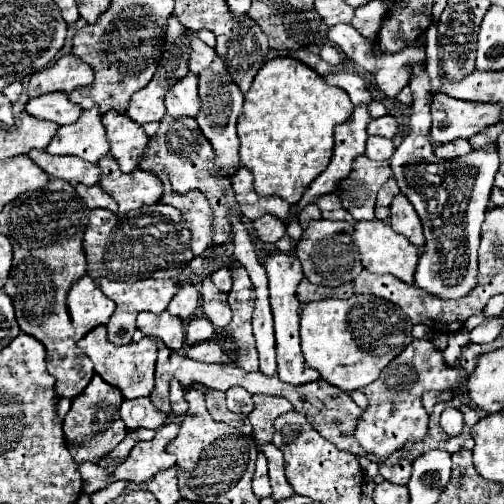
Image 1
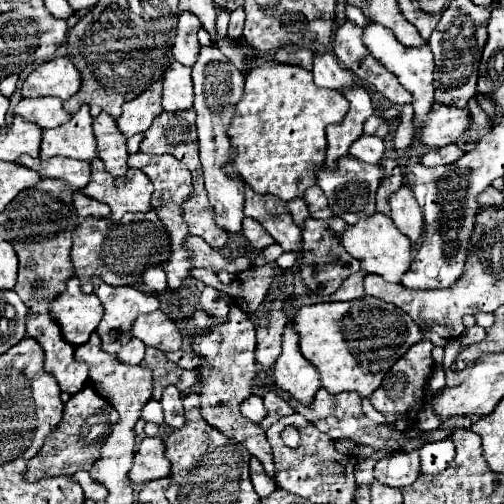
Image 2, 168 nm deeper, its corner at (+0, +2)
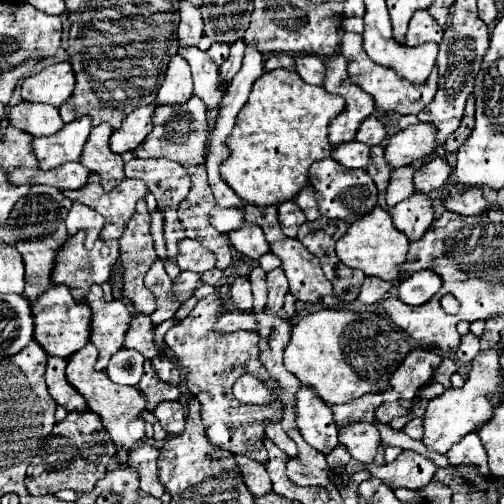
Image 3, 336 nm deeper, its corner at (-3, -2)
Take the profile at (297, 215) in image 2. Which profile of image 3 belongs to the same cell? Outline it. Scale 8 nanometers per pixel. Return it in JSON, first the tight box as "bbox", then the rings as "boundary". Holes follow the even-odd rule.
{"bbox":[277,202,305,238],"boundary":[[[283,202],[277,206],[277,214],[279,214],[279,224],[283,234],[295,238],[299,226],[305,222],[305,214],[301,214],[299,206],[295,202]]]}

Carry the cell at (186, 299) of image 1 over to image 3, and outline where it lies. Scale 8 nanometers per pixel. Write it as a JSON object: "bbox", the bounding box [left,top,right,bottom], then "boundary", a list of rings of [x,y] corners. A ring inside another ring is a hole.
{"bbox":[125,158,189,260],"boundary":[[[133,158],[131,162],[125,164],[125,174],[127,178],[139,178],[143,182],[147,182],[147,188],[155,194],[157,198],[157,206],[161,208],[163,216],[165,216],[165,240],[167,240],[167,254],[171,260],[177,260],[177,244],[179,240],[185,238],[185,230],[177,218],[177,206],[181,204],[181,200],[189,194],[189,174],[187,170],[183,170],[181,164],[171,162],[171,160],[141,160],[141,158]]]}

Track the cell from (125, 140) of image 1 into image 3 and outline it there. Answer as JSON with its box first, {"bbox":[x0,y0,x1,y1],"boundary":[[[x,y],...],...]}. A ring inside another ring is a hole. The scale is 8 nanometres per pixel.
{"bbox":[81,124,125,192],"boundary":[[[99,124],[91,130],[89,140],[83,148],[83,156],[81,156],[81,164],[87,166],[89,172],[99,174],[101,178],[101,186],[109,192],[115,186],[121,184],[121,180],[125,178],[123,174],[123,160],[119,154],[113,154],[109,148],[109,138],[111,138],[113,128],[109,124]]]}

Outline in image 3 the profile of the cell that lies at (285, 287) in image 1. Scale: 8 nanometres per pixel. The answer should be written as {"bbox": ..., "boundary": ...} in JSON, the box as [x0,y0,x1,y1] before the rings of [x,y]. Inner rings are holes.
{"bbox":[297,386,339,454],"boundary":[[[301,386],[297,392],[297,426],[305,442],[321,454],[329,454],[339,444],[331,408],[309,386]]]}

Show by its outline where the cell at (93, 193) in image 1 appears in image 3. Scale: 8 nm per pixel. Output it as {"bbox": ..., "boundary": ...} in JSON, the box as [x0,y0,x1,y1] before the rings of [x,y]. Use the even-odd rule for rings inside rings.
{"bbox":[65,202,105,248],"boundary":[[[73,202],[65,224],[67,224],[69,236],[77,234],[79,230],[85,230],[85,234],[87,234],[85,236],[85,246],[91,248],[93,242],[99,238],[99,232],[101,232],[101,228],[105,224],[105,218],[101,214],[97,214],[95,210],[91,210],[89,206]]]}

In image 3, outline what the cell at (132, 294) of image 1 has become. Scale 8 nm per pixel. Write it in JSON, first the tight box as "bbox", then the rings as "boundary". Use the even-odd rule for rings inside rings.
{"bbox":[83,286,133,370],"boundary":[[[91,286],[83,302],[91,306],[89,342],[95,344],[99,350],[99,360],[95,364],[95,370],[105,370],[109,358],[117,350],[121,350],[133,314],[121,300],[105,302],[101,286]]]}

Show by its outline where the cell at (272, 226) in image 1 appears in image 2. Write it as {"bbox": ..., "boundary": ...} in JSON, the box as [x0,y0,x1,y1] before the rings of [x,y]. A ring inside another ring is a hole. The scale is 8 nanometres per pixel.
{"bbox":[242,218,274,250],"boundary":[[[244,218],[242,232],[244,232],[246,240],[250,242],[250,246],[254,246],[258,250],[264,250],[266,246],[270,246],[274,242],[274,238],[270,238],[270,234],[264,230],[264,226],[258,224],[254,218]]]}

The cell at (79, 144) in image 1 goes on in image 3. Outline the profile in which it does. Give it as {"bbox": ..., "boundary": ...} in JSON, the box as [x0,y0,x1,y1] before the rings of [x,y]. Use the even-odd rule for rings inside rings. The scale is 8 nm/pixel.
{"bbox":[33,116,91,170],"boundary":[[[83,116],[65,124],[59,134],[35,138],[33,154],[41,170],[51,170],[67,162],[77,162],[81,158],[83,146],[91,132],[91,118]]]}

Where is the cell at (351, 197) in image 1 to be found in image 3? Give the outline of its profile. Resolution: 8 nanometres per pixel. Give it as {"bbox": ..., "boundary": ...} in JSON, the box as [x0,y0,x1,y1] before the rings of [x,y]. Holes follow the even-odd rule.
{"bbox":[309,158,377,224],"boundary":[[[333,158],[319,160],[309,168],[309,184],[317,192],[319,212],[333,220],[345,220],[351,224],[377,206],[377,188],[371,176],[365,170],[349,170]]]}

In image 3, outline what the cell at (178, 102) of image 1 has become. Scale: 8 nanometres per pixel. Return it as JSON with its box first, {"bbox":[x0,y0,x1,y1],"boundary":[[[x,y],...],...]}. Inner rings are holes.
{"bbox":[157,54,193,104],"boundary":[[[179,54],[171,58],[169,68],[165,72],[165,80],[159,88],[157,94],[157,102],[159,104],[183,104],[193,96],[193,78],[191,78],[191,70],[189,64],[185,62],[185,58],[181,58]]]}

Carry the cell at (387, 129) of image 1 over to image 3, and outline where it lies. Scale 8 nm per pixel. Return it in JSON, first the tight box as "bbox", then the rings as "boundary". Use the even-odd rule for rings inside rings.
{"bbox":[357,116,387,146],"boundary":[[[369,116],[361,122],[359,130],[357,130],[357,142],[365,142],[367,146],[373,146],[373,144],[381,144],[387,136],[387,130],[385,126],[375,118],[375,116]]]}

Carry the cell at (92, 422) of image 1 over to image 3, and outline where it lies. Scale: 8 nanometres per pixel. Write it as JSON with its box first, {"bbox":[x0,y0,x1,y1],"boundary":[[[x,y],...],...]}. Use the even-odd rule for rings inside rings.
{"bbox":[27,410,115,496],"boundary":[[[91,410],[83,414],[67,414],[63,422],[59,422],[51,434],[43,440],[43,446],[39,448],[39,454],[33,458],[33,462],[27,468],[27,490],[33,496],[43,494],[55,494],[57,490],[69,488],[75,492],[91,492],[97,486],[97,478],[105,474],[107,462],[115,456],[115,446],[109,438],[109,432],[105,432],[101,418],[93,414]]]}

